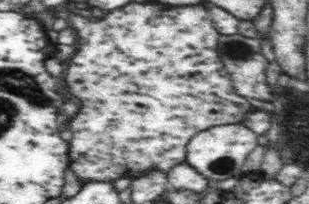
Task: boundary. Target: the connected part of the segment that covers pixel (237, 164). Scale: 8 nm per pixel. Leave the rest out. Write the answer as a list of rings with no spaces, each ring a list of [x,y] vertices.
[[[216,125],[198,133],[189,141],[185,162],[209,180],[222,181],[228,177],[240,177],[248,154],[258,145],[256,137],[258,135],[244,125]]]

